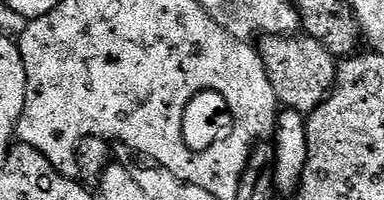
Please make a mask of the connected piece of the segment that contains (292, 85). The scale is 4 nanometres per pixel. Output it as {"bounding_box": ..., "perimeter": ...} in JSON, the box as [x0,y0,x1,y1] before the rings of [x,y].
{"bounding_box":[257,36,337,114],"perimeter":[[[264,36],[258,41],[257,51],[284,109],[309,114],[335,86],[337,58],[311,36]]]}

